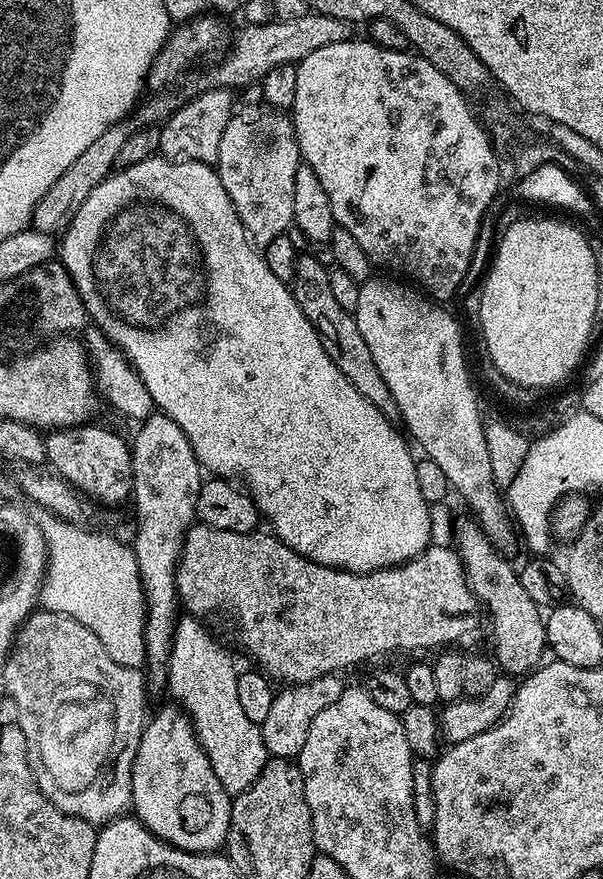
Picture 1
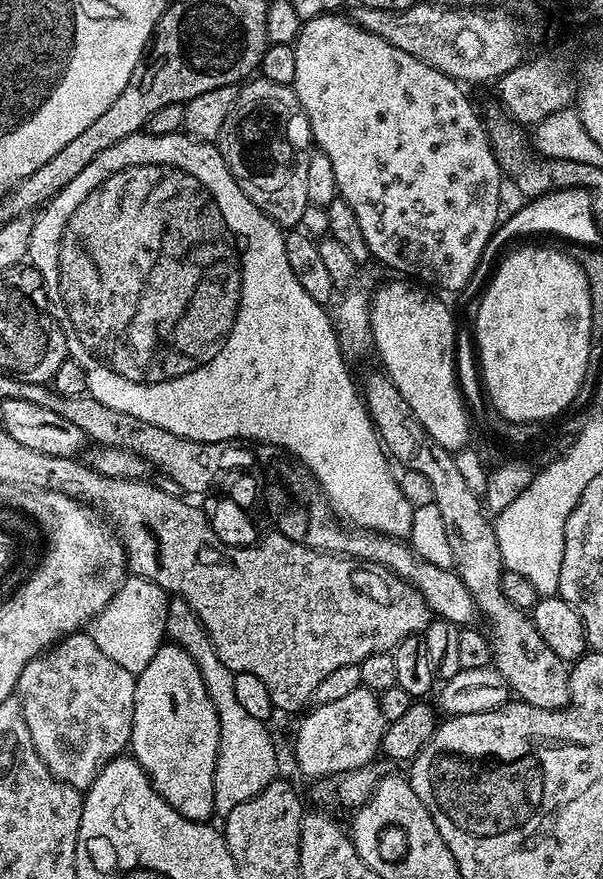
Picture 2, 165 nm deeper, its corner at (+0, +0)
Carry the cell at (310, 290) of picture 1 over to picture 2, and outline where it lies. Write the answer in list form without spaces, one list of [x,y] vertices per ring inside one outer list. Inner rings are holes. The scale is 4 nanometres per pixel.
[[[377,370],[377,372],[370,373],[365,378],[364,384],[362,380],[362,399],[364,405],[368,407],[372,425],[380,435],[380,443],[384,445],[384,451],[397,465],[400,463],[401,469],[418,470],[418,474],[424,475],[429,480],[430,487],[434,489],[434,501],[439,513],[442,514],[442,521],[445,522],[454,570],[460,575],[462,582],[466,582],[466,590],[470,590],[470,594],[474,598],[477,613],[482,620],[484,616],[485,622],[488,623],[486,635],[492,650],[492,664],[500,671],[509,689],[515,695],[516,692],[520,695],[517,697],[523,703],[538,706],[542,710],[558,710],[568,707],[572,698],[568,677],[569,665],[562,658],[558,658],[558,654],[554,654],[554,650],[550,650],[550,646],[546,646],[546,642],[542,642],[542,634],[538,634],[531,615],[521,608],[516,608],[504,597],[500,579],[503,578],[505,567],[498,550],[498,538],[493,521],[490,519],[481,497],[476,496],[474,490],[470,490],[470,486],[466,486],[466,481],[462,479],[462,473],[458,470],[455,455],[447,448],[440,448],[430,438],[430,434],[426,434],[422,422],[418,422],[418,418],[414,418],[414,410],[410,410],[410,405],[400,397],[394,382],[383,371]]]

